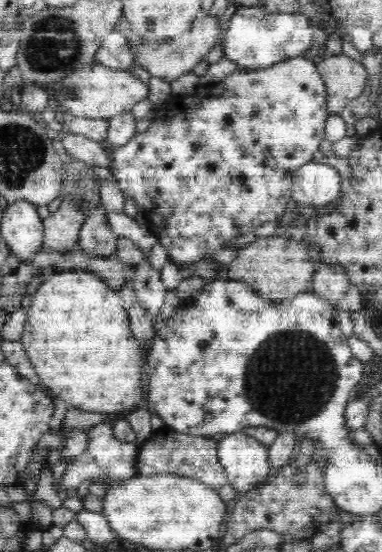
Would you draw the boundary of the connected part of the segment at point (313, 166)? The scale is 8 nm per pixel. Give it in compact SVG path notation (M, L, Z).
M323 161L307 162L295 169L291 198L302 206L330 206L338 201L345 186L336 168Z

